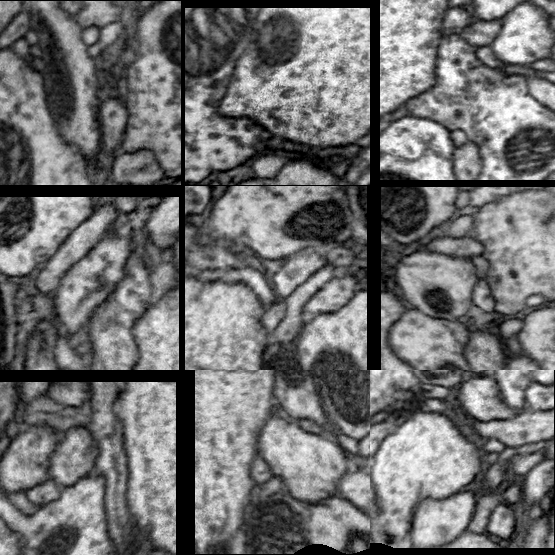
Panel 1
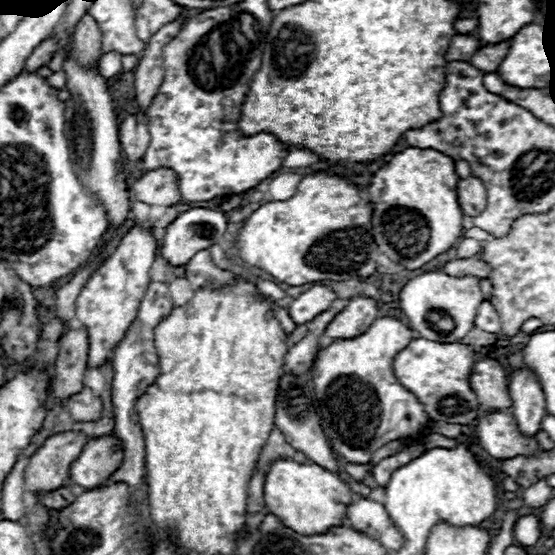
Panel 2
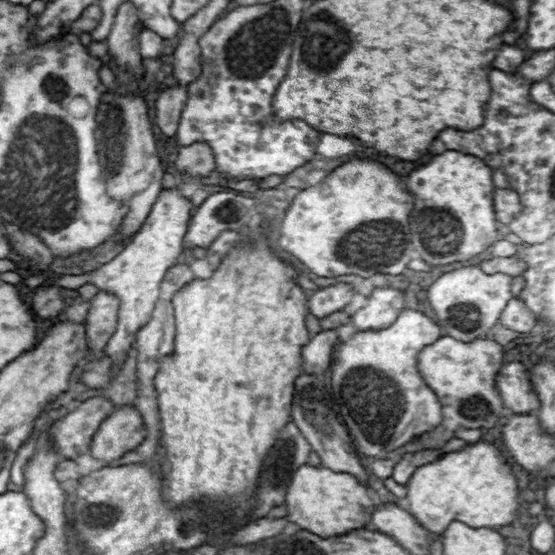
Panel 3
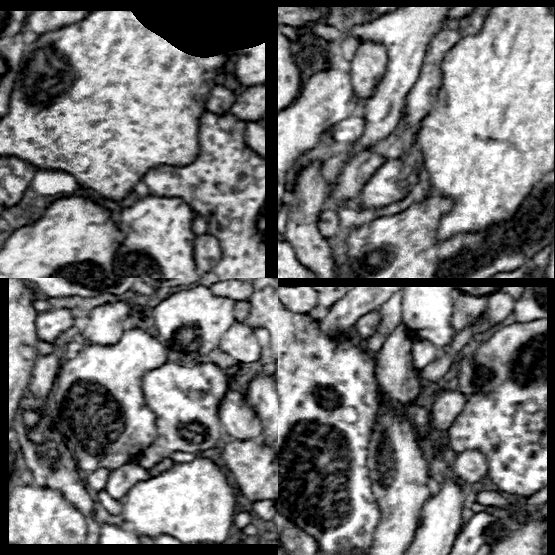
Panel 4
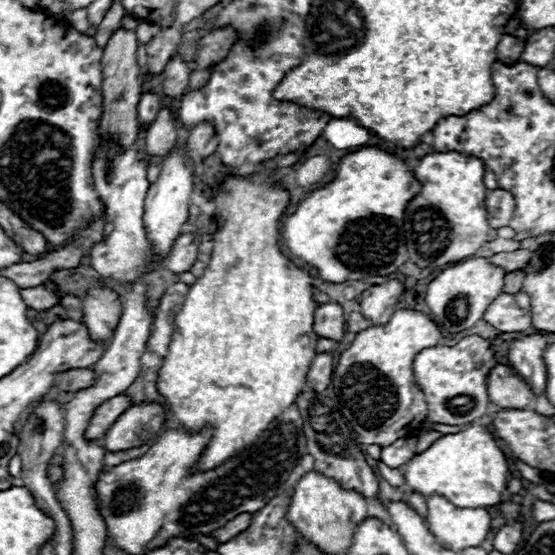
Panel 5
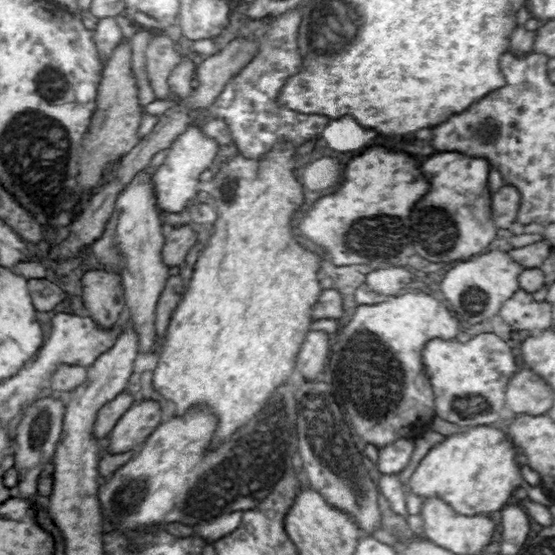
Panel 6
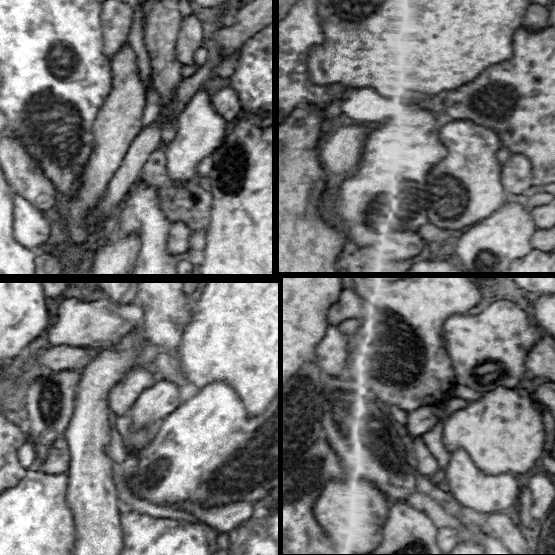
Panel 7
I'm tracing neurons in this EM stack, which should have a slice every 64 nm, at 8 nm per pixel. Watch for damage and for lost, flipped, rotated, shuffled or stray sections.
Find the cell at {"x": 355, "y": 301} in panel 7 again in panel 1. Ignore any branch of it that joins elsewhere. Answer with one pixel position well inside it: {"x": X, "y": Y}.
{"x": 298, "y": 269}

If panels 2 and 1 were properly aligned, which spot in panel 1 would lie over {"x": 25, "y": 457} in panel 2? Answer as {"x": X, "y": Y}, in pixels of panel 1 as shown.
{"x": 4, "y": 445}

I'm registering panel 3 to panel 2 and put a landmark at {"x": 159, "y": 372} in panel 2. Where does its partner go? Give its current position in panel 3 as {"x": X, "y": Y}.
{"x": 178, "y": 351}

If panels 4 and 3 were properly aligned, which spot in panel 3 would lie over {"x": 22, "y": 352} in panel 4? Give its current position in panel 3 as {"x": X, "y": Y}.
{"x": 294, "y": 334}

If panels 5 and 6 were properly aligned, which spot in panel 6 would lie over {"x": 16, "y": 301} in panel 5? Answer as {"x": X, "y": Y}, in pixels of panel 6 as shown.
{"x": 20, "y": 296}

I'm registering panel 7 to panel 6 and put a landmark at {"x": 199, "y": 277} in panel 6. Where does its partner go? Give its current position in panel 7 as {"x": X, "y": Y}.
{"x": 210, "y": 263}

